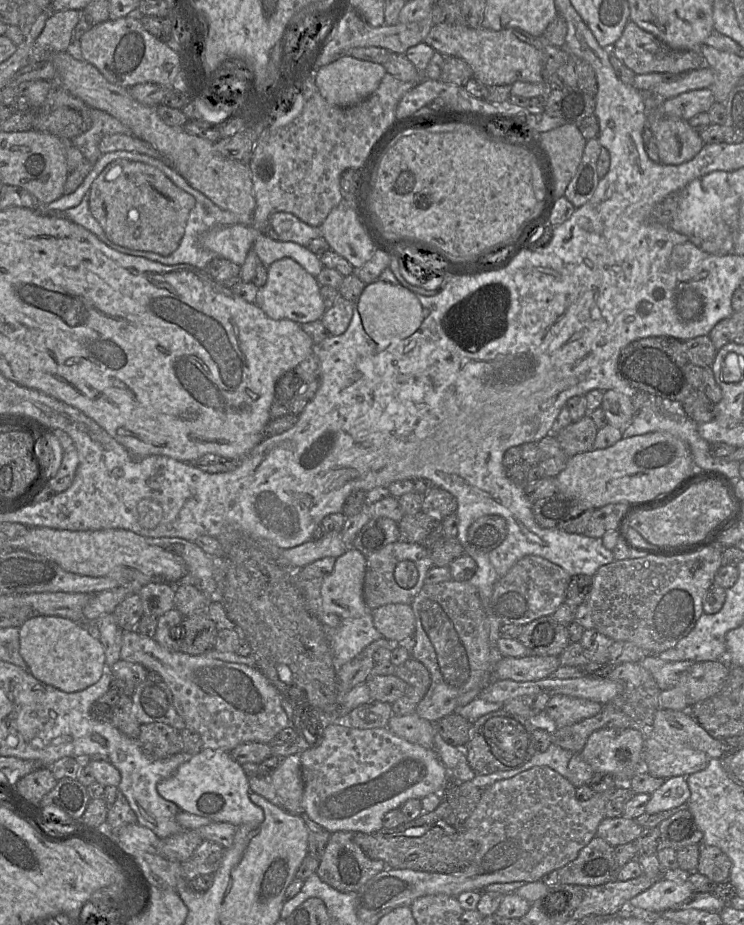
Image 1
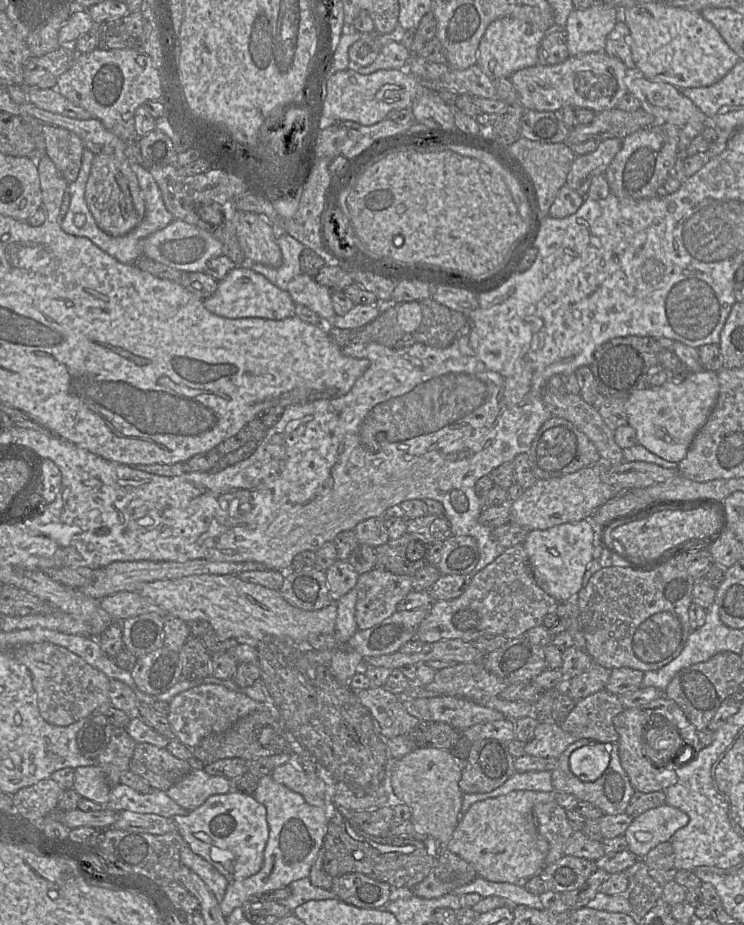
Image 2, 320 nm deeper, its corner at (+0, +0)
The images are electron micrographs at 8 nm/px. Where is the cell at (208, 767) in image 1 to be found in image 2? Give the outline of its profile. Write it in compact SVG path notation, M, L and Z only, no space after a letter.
M237 790L212 795L188 815L176 815L173 820L190 849L214 866L228 882L248 878L261 870L269 840L269 824L266 807L253 795Z

